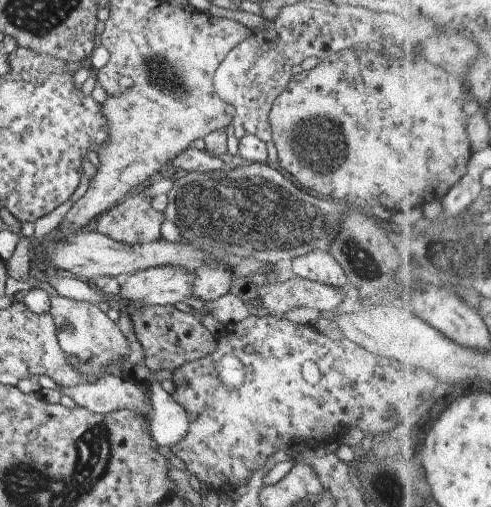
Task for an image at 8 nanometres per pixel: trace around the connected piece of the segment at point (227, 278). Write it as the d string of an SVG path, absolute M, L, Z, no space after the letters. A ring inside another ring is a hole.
M199 267L192 284L192 296L203 303L214 301L229 294L234 278L233 273L225 267Z

